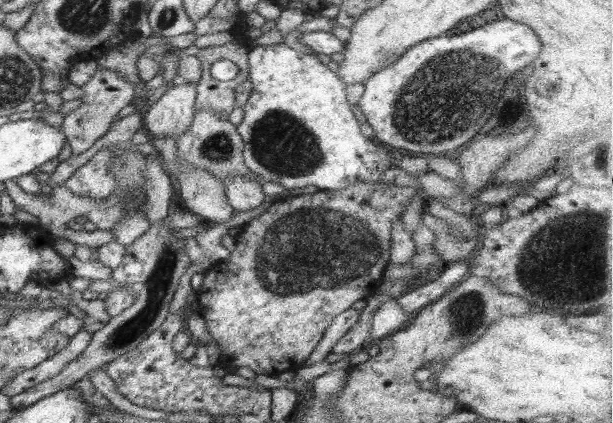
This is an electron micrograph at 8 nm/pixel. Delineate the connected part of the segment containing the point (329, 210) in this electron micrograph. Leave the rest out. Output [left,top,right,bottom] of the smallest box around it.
[196,181,419,375]

